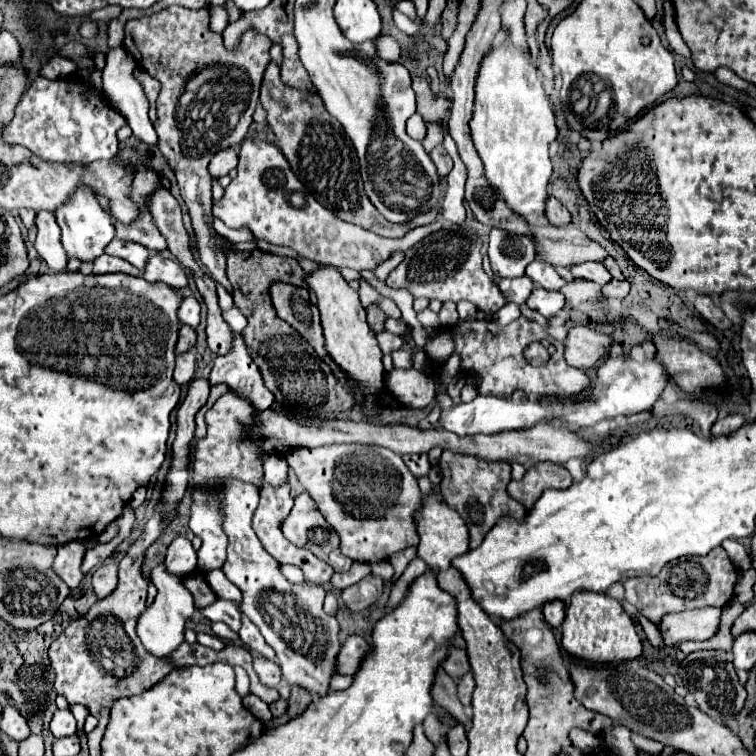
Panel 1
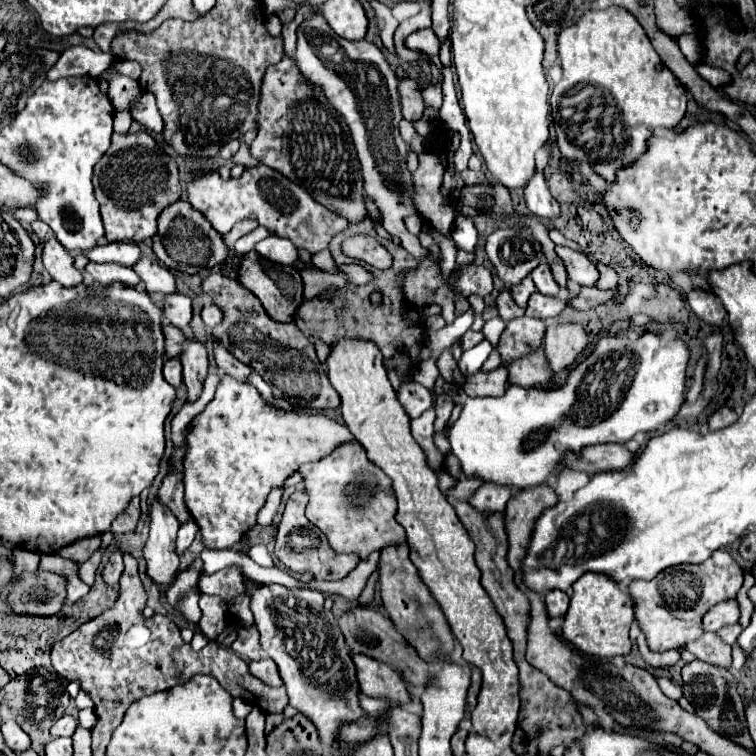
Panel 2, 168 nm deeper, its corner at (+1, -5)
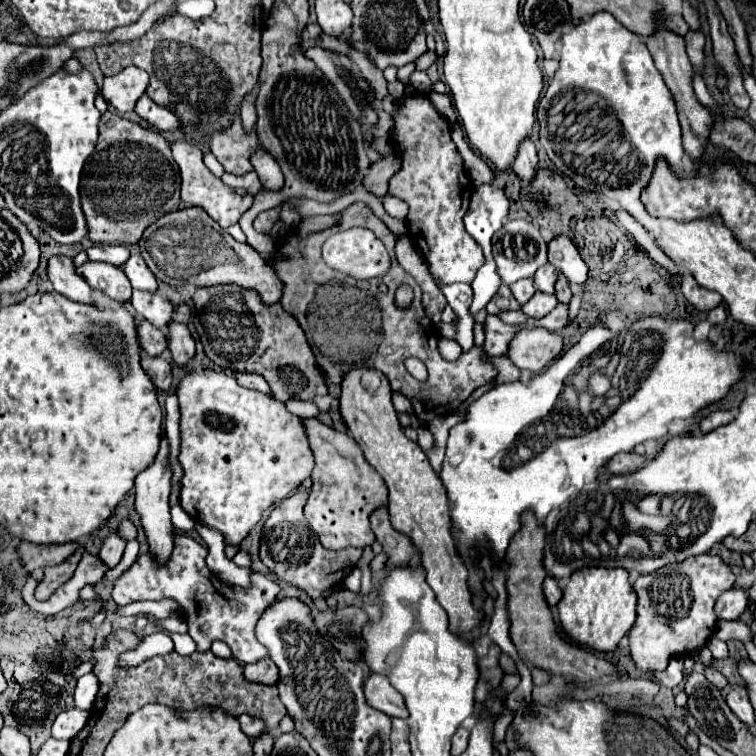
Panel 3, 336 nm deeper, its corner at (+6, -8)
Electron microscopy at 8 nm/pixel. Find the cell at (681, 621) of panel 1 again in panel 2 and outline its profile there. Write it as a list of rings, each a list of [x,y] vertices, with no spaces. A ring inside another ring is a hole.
[[[727,600],[727,602],[721,602],[721,604],[715,604],[703,618],[703,628],[707,632],[715,632],[723,626],[729,626],[729,624],[737,624],[739,620],[739,606],[737,606],[737,600]]]

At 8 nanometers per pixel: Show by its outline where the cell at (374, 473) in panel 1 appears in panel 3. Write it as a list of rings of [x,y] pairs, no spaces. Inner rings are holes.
[[[306,419],[304,425],[308,429],[310,447],[316,461],[310,497],[304,507],[308,525],[318,535],[320,543],[330,551],[340,551],[346,547],[364,549],[372,545],[374,533],[370,529],[370,513],[388,505],[388,489],[382,477],[366,463],[362,449],[350,437],[350,433],[340,433],[318,419]]]

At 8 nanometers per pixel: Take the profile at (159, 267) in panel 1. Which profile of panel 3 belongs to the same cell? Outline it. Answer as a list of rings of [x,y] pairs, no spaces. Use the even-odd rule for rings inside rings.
[[[138,249],[130,255],[130,259],[126,261],[124,265],[124,273],[126,277],[130,279],[132,287],[134,289],[140,289],[140,291],[150,291],[150,293],[156,293],[158,291],[158,281],[154,277],[154,273],[146,267],[146,263],[142,261]]]

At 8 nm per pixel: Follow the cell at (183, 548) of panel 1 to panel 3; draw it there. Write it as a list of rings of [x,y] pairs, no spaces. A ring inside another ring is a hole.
[[[180,505],[172,507],[172,523],[176,529],[182,529],[182,531],[194,529],[194,519]]]

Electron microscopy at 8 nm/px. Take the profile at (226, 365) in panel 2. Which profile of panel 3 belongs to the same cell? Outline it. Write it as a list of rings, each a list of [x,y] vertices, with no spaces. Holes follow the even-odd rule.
[[[234,373],[234,379],[236,379],[236,383],[238,385],[242,385],[242,387],[250,387],[250,389],[258,389],[258,391],[266,391],[266,393],[270,393],[270,389],[268,389],[268,383],[260,377],[260,375],[252,375],[252,373]]]

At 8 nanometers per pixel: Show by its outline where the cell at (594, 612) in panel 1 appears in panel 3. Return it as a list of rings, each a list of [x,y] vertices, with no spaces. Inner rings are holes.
[[[604,567],[580,569],[566,581],[564,597],[560,583],[554,581],[552,577],[546,577],[544,597],[550,607],[558,605],[564,633],[574,643],[586,645],[596,651],[604,651],[604,653],[614,651],[618,647],[618,641],[632,629],[636,621],[636,593],[628,583],[626,569],[604,569]]]

